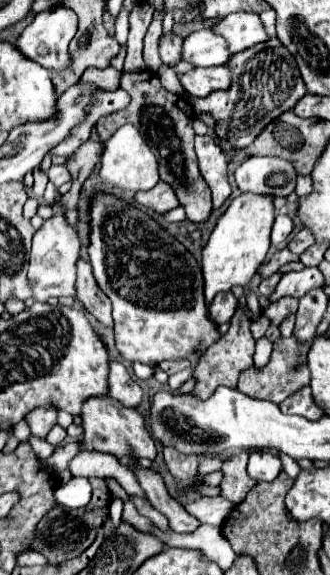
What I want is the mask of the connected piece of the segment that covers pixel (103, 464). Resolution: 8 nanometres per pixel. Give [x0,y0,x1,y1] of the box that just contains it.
[69,451,147,499]

